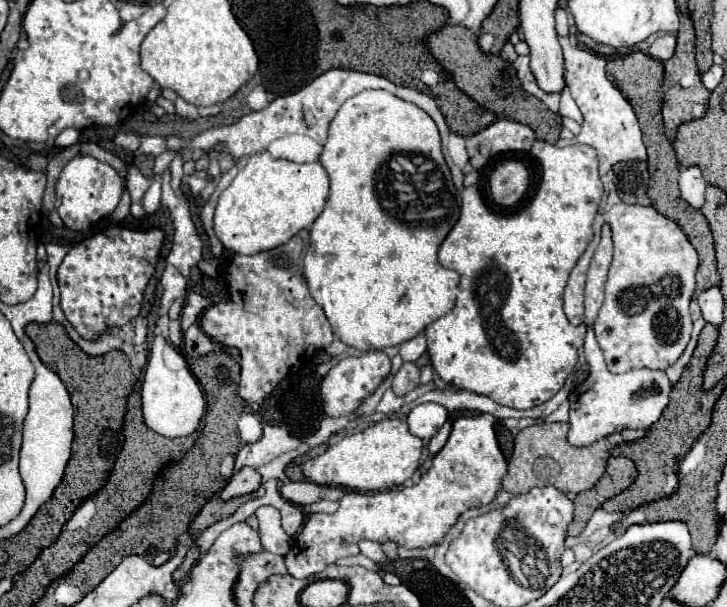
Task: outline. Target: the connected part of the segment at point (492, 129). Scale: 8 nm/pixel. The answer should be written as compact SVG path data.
M496 120L482 132L470 136L466 140L466 148L470 154L470 164L474 170L484 168L484 164L502 152L528 152L534 144L536 136L532 128L512 122L512 120Z

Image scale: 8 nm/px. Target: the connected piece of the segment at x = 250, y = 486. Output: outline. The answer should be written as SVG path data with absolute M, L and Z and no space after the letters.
M246 466L246 468L238 470L230 478L230 482L226 484L226 488L220 492L220 498L228 500L228 498L236 498L236 496L246 496L250 492L256 492L260 488L260 484L262 484L260 472L256 468Z

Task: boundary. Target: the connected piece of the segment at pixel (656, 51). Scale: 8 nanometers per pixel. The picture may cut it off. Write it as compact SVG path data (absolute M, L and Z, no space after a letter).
M662 34L656 38L656 42L650 46L648 54L652 58L658 58L658 60L668 60L672 54L674 54L674 48L676 48L676 36L674 34Z

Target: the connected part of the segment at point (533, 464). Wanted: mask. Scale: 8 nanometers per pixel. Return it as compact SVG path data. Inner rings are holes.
M534 424L518 432L514 438L514 452L508 462L508 474L502 480L502 486L510 494L524 494L534 486L554 486L562 492L580 494L588 488L594 488L600 476L606 472L606 462L610 458L610 450L620 444L636 442L644 436L644 430L622 430L618 434L610 434L592 446L576 448L566 440L568 424Z

